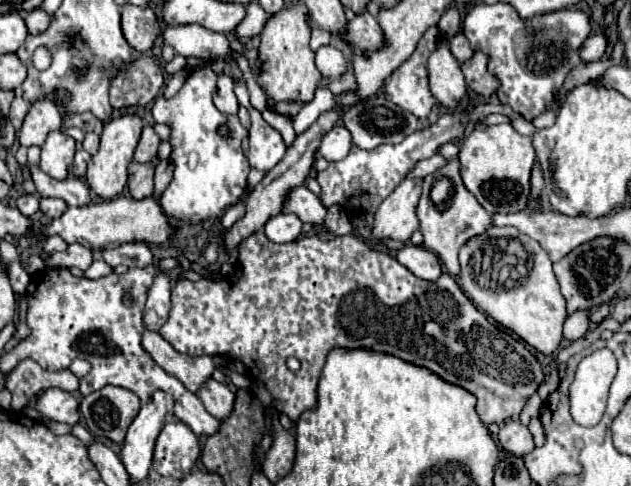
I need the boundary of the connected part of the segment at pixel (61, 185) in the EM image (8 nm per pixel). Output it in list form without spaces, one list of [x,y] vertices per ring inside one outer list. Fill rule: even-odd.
[[[31,166],[29,170],[31,170],[39,196],[63,198],[69,206],[89,206],[91,204],[91,190],[85,180],[81,180],[81,178],[53,180],[45,172],[41,172],[39,166]]]

